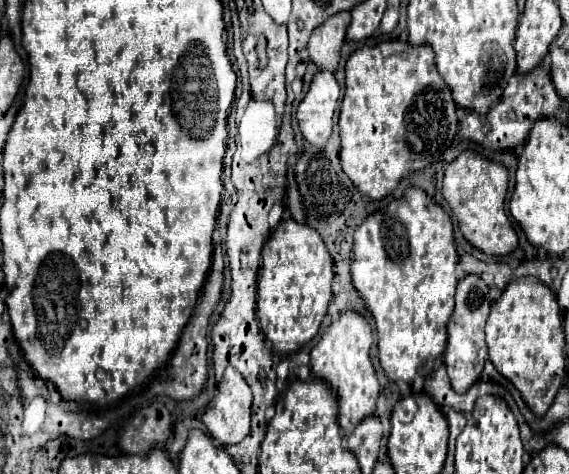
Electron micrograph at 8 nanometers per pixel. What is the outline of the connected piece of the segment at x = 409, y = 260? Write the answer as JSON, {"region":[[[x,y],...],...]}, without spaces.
{"region":[[[410,188],[400,200],[394,200],[384,210],[370,214],[354,232],[352,280],[366,302],[366,308],[376,320],[378,358],[392,382],[412,382],[416,376],[428,376],[434,360],[446,348],[446,324],[454,314],[456,293],[456,264],[458,252],[454,230],[448,214],[424,190]]]}

